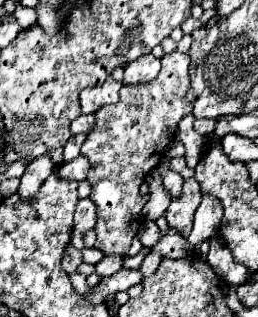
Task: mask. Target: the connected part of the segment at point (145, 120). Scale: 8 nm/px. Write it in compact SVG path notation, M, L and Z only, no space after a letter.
M178 50L164 54L162 70L152 82L122 86L118 104L102 106L94 114L96 124L82 144L82 154L92 162L88 182L92 184L90 198L98 206L98 222L94 230L98 236L96 248L102 250L102 254L126 256L132 238L138 234L142 220L140 212L146 204L146 196L140 196L138 188L146 174L160 163L162 152L178 130L178 122L192 114L192 106L186 100L190 90L188 66L188 54Z

